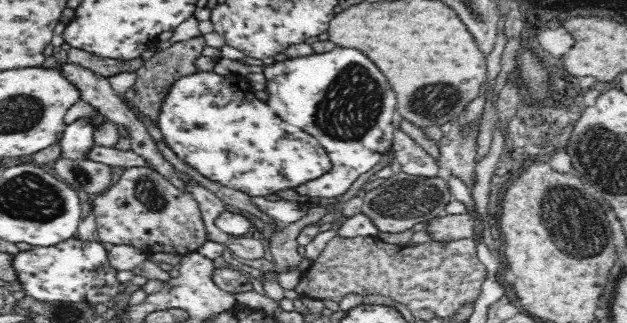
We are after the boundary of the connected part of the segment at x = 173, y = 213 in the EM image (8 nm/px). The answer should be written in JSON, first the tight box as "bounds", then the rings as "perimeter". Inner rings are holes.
{"bounds":[92,167,206,255],"perimeter":[[[130,167],[126,168],[118,181],[92,201],[94,217],[97,223],[99,241],[112,245],[131,245],[145,253],[173,253],[186,255],[190,251],[197,251],[206,240],[206,228],[198,202],[187,190],[180,188],[160,175],[154,168]]]}

